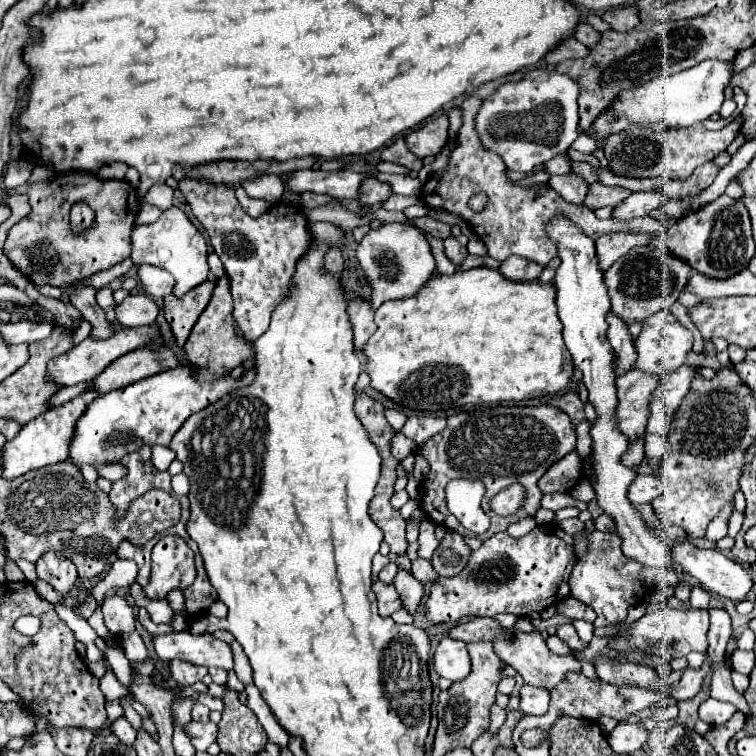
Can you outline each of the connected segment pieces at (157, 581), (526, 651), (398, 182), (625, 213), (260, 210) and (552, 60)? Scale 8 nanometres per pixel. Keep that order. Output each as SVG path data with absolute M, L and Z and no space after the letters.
M164 536L152 548L152 576L144 592L162 600L174 588L188 588L194 582L194 554L180 536Z
M510 628L512 634L514 634L514 640L512 642L506 642L506 640L496 640L494 642L494 650L496 654L506 662L510 664L522 678L526 684L530 686L538 686L538 688L548 688L552 690L556 684L560 684L564 680L566 674L570 672L582 672L582 664L574 658L574 656L558 656L554 652L550 652L546 648L546 642L544 638L538 634L538 632L530 632L530 634L524 634L524 632L518 632L516 628Z
M374 172L374 176L376 176L378 180L390 184L395 194L406 196L419 195L423 186L418 178L411 178L409 176L376 172Z
M638 192L628 196L622 204L612 208L614 220L632 220L640 216L648 216L654 208L664 204L664 196L660 192Z
M238 186L238 188L236 188L236 198L238 198L240 206L242 206L242 208L252 216L252 218L258 218L258 216L262 216L266 210L270 210L270 208L272 208L272 204L270 204L270 202L266 202L266 200L250 198L250 196L244 192L244 188L242 188L242 186Z
M566 38L562 40L562 46L558 46L556 50L550 50L550 54L546 54L546 62L548 64L560 64L562 60L568 58L586 58L588 56L588 48L584 44L580 44L574 38Z

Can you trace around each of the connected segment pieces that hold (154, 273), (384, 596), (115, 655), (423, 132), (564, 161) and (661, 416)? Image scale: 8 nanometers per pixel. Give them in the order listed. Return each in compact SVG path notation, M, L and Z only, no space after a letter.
M142 264L140 270L138 270L138 278L140 278L144 292L152 298L164 298L164 296L172 294L174 276L170 276L170 272L162 270L158 266Z
M374 582L372 586L376 598L378 598L378 608L380 616L392 616L396 610L402 608L402 600L394 588L394 584L384 584L384 582Z
M98 637L95 640L95 644L99 649L105 652L107 661L118 680L127 687L127 689L130 689L132 683L131 665L130 661L125 657L123 651L107 647L105 642Z
M442 114L436 120L430 120L428 124L412 130L406 136L406 144L412 154L418 158L436 156L448 140L448 116Z
M558 154L558 156L554 156L552 160L548 160L546 164L546 170L548 170L548 174L568 174L570 172L570 160L568 160L568 156L566 154Z
M688 352L686 364L682 368L678 368L676 372L672 372L652 394L648 410L650 410L650 418L648 418L648 426L646 432L652 434L660 434L666 436L670 432L670 424L672 424L672 416L678 408L678 404L682 402L682 398L688 394L690 388L690 380L694 378L694 370L690 368L690 364L702 364L704 354L694 354Z

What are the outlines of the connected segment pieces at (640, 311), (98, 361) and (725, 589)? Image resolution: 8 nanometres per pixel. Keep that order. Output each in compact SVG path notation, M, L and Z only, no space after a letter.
M648 246L632 248L604 274L604 282L612 300L612 312L632 324L634 320L646 320L654 312L670 308L684 290L688 272L690 266L686 262L666 254L664 250L650 250Z
M152 324L152 326L144 326L144 328L124 328L124 330L118 330L108 340L90 340L90 338L86 338L82 344L74 346L66 354L56 356L54 360L48 362L48 370L46 370L48 380L56 382L58 386L74 386L74 384L80 384L80 382L88 382L94 376L98 376L98 372L102 372L110 362L114 362L116 358L128 354L130 350L142 348L150 338L154 338L158 334L160 334L158 326Z
M684 540L684 542L678 542L674 552L672 552L672 558L684 568L684 572L692 578L696 578L700 584L706 586L706 590L710 594L718 594L722 598L728 598L732 602L740 602L746 598L746 594L750 592L752 588L752 576L734 560L726 558L722 552L718 550L706 550L706 548L696 548L692 542Z

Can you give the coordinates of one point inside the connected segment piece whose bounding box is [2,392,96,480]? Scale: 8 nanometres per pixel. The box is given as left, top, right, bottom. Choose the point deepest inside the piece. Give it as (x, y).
(44, 440)

